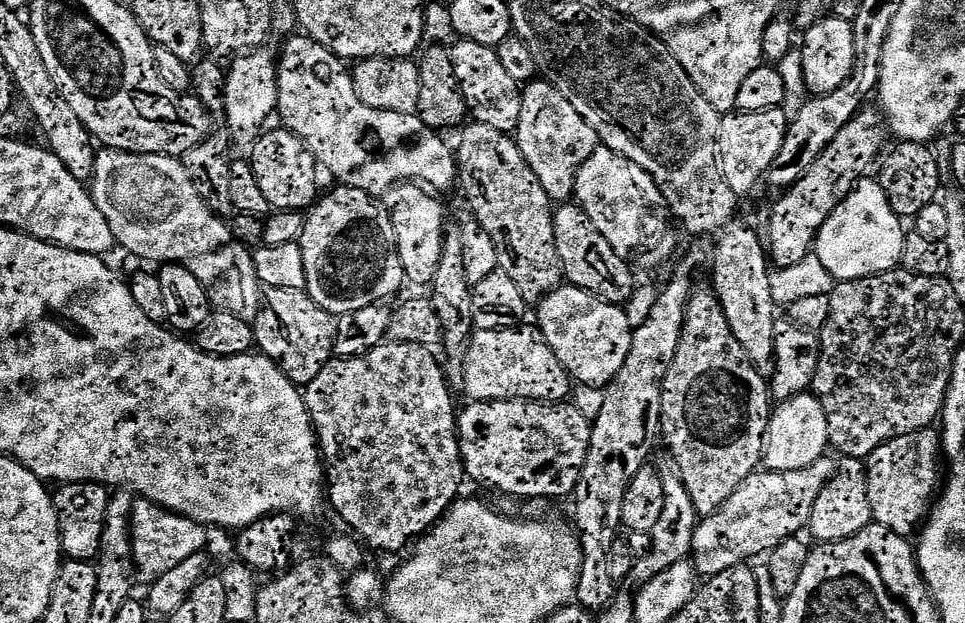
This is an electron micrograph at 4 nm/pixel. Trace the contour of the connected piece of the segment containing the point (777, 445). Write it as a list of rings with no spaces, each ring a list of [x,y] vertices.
[[[815,395],[796,396],[775,405],[772,421],[767,421],[762,432],[762,464],[769,472],[802,470],[829,451],[828,423],[820,401]]]

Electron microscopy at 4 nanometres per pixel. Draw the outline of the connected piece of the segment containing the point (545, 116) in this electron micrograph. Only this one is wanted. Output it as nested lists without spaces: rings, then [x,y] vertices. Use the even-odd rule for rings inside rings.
[[[537,78],[529,88],[525,87],[520,101],[522,114],[518,118],[514,139],[522,158],[526,158],[536,179],[543,188],[547,188],[549,197],[571,197],[578,170],[598,147],[596,132],[591,128],[593,125],[589,117],[583,111],[580,113],[575,108],[577,105],[557,85],[549,84],[543,78]]]

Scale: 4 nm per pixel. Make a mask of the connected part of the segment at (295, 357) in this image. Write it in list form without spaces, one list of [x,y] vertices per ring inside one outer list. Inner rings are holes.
[[[281,288],[267,289],[263,297],[264,313],[260,316],[261,332],[258,332],[259,351],[275,360],[293,384],[306,386],[322,374],[322,370],[333,359],[336,347],[337,321],[332,313],[320,307],[305,289],[282,290]]]

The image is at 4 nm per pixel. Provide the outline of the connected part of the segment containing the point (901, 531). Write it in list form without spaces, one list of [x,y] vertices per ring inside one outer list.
[[[936,430],[911,432],[902,438],[894,438],[878,446],[878,450],[871,452],[866,458],[866,467],[868,469],[868,497],[873,521],[894,530],[894,534],[905,538],[911,537],[911,532],[913,531],[913,535],[921,527],[926,512],[931,511],[938,495],[938,489],[942,484],[940,460],[942,464],[942,436]]]

